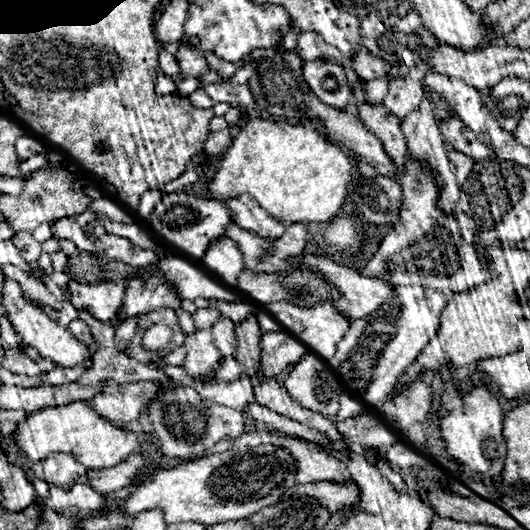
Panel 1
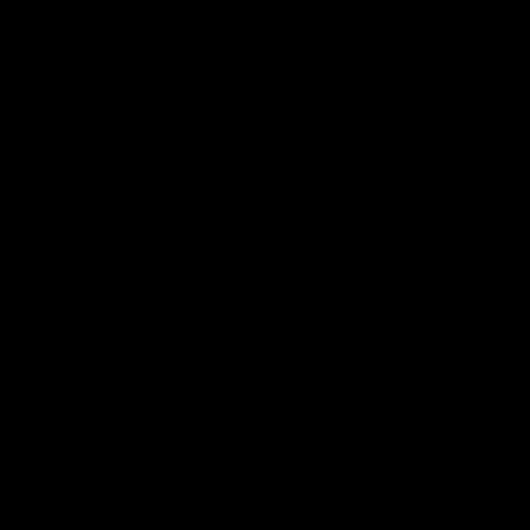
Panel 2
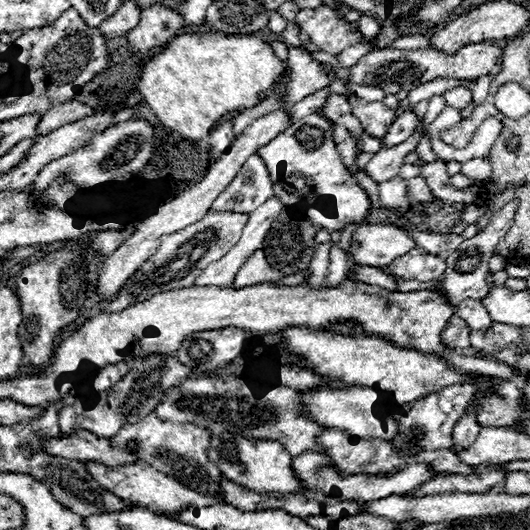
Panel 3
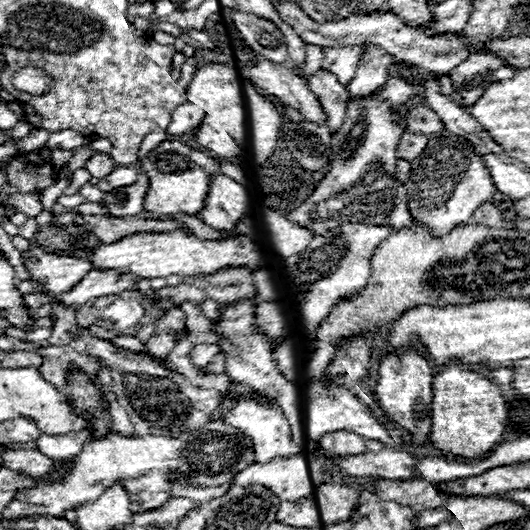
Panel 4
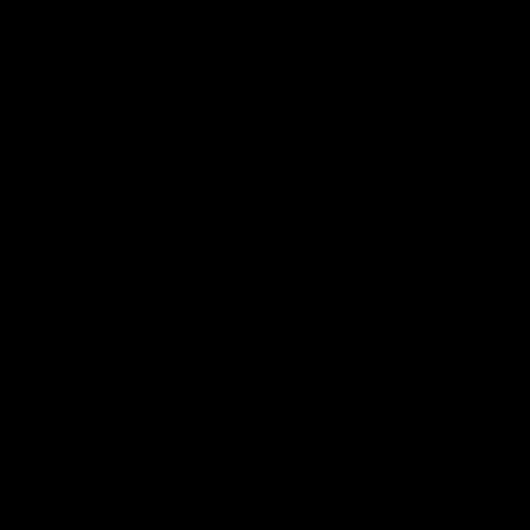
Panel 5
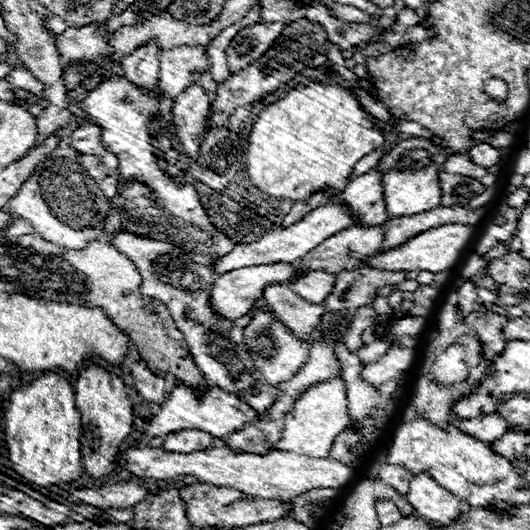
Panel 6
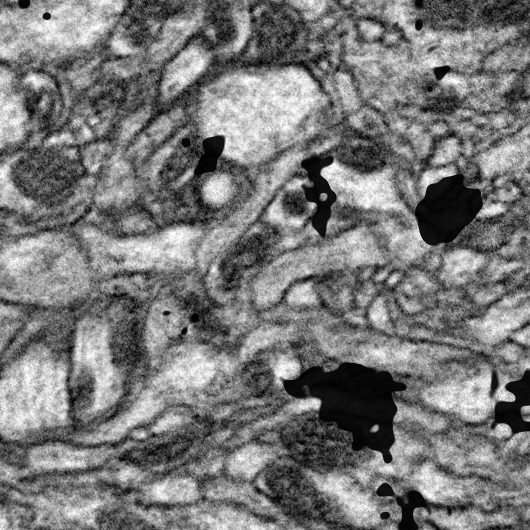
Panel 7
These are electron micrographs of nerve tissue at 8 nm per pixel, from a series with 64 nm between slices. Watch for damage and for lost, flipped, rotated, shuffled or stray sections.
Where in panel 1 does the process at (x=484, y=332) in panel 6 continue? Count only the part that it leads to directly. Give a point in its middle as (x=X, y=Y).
(x=119, y=403)

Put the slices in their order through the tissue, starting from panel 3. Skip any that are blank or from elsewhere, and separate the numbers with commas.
3, 7, 1, 4, 6

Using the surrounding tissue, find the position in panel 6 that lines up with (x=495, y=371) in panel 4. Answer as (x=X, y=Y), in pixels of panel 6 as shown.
(x=10, y=369)

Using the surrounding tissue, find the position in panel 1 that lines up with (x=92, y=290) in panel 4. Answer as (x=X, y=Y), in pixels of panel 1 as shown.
(x=124, y=316)

